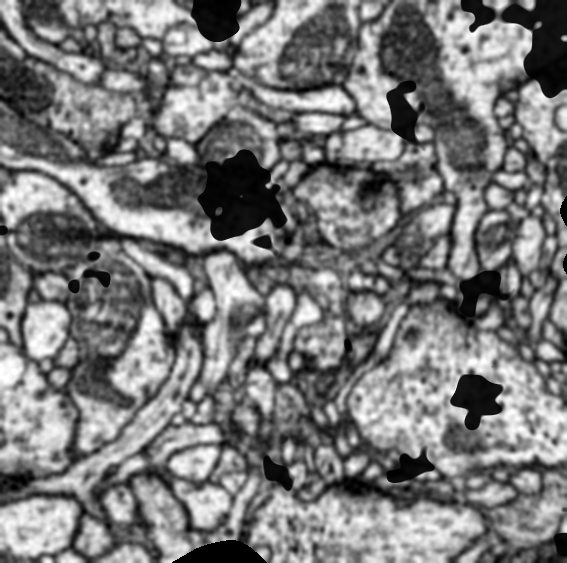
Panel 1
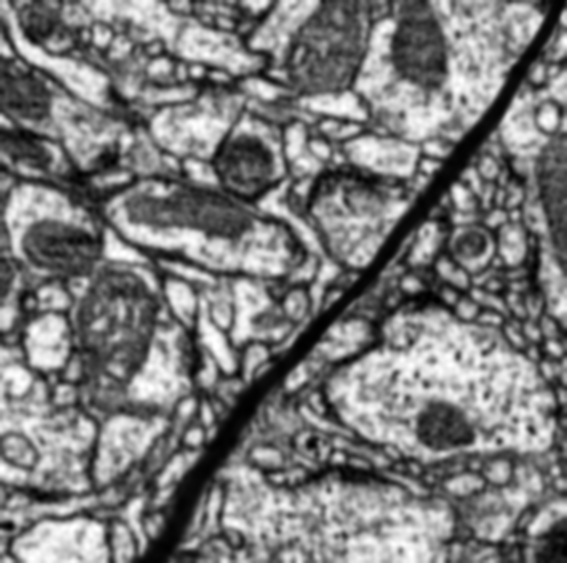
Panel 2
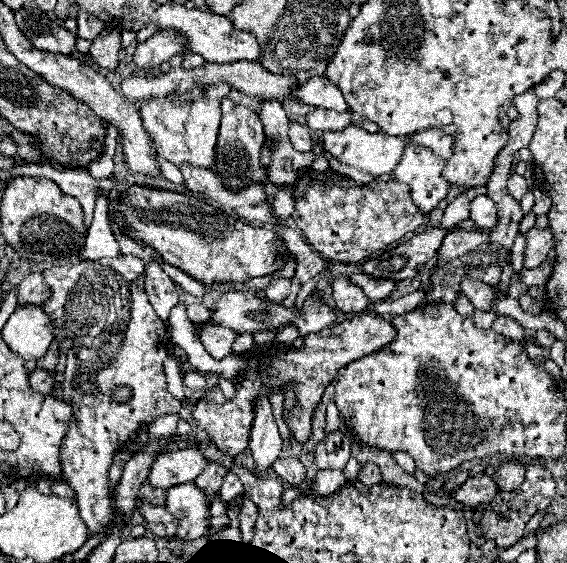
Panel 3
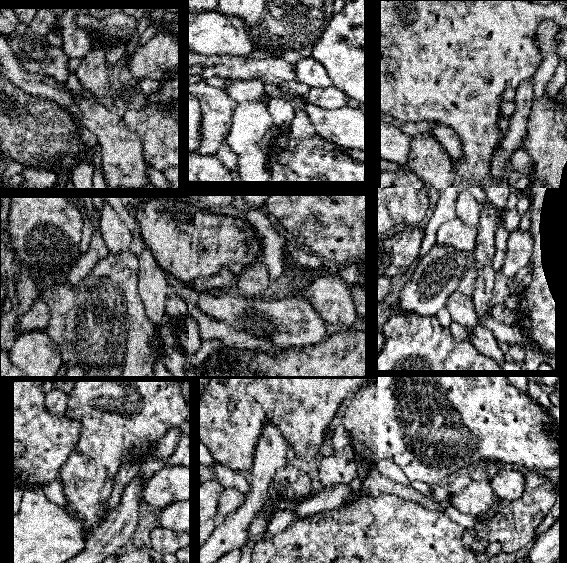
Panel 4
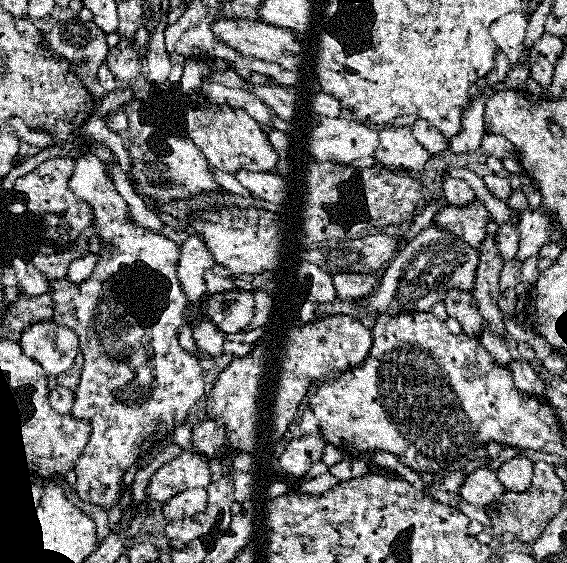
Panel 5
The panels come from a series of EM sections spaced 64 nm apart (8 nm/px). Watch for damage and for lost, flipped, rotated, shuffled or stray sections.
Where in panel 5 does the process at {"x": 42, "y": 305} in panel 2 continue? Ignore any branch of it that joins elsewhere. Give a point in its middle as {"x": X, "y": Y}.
{"x": 28, "y": 311}

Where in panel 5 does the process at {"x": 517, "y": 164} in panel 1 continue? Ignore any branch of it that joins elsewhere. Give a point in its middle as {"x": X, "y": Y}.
{"x": 499, "y": 186}

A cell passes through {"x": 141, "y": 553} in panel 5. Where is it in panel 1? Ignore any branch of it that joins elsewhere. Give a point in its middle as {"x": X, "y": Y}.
{"x": 128, "y": 557}

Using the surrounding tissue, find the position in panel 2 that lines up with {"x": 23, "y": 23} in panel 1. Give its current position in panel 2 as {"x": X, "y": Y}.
{"x": 18, "y": 31}

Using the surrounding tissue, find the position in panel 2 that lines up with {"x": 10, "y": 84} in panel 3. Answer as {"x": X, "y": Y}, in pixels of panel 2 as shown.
{"x": 17, "y": 86}

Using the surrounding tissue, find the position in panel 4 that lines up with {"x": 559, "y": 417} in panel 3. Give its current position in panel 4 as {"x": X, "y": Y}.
{"x": 548, "y": 432}

